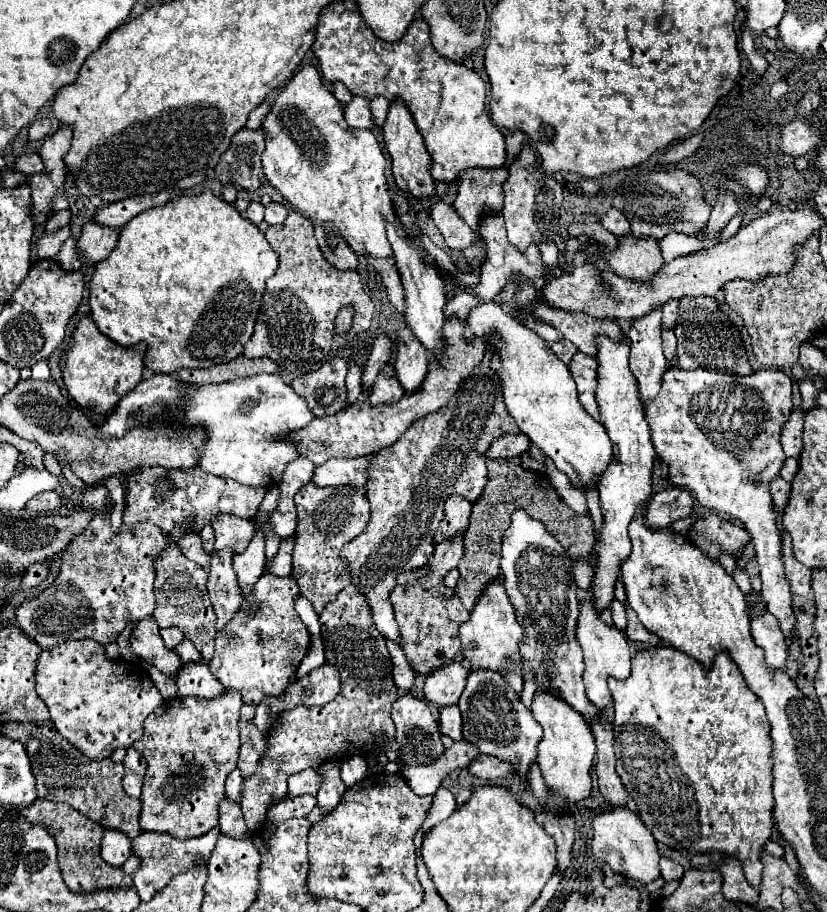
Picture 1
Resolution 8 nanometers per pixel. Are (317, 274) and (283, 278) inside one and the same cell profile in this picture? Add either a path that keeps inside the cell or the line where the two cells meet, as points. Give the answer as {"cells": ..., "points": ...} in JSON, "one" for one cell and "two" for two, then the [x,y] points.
{"cells":"one","points":[[300,276]]}

